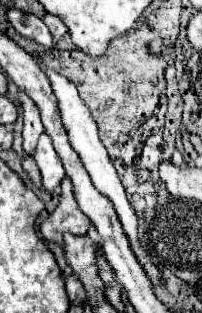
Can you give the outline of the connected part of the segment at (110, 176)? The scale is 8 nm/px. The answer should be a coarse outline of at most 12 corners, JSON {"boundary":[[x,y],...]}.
{"boundary":[[47,69],[71,147],[111,199],[139,263],[159,271],[137,241],[137,215],[77,89]]}

